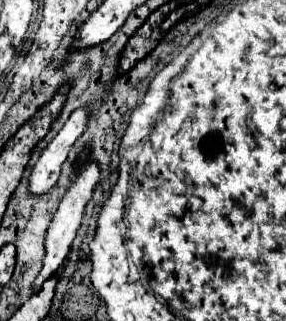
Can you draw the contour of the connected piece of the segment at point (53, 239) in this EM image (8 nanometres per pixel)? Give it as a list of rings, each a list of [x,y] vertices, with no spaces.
[[[88,162],[88,166],[84,166],[84,168],[78,172],[76,180],[72,182],[72,186],[68,188],[68,192],[64,194],[62,202],[58,204],[58,210],[56,210],[56,214],[54,214],[50,226],[48,226],[46,240],[44,240],[44,248],[46,248],[44,264],[42,264],[40,274],[36,276],[36,282],[32,284],[32,292],[34,292],[34,294],[42,288],[42,284],[44,284],[48,278],[52,278],[52,274],[54,274],[54,272],[62,266],[62,262],[66,260],[66,254],[68,254],[68,250],[70,250],[70,244],[72,244],[72,240],[76,238],[76,230],[80,228],[82,214],[84,214],[84,206],[86,206],[88,200],[92,198],[94,186],[98,184],[98,178],[100,178],[100,170],[98,170],[96,162]]]

